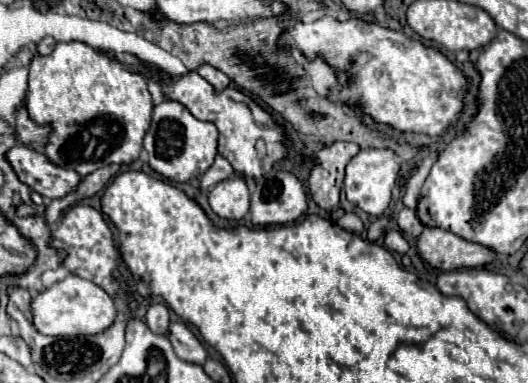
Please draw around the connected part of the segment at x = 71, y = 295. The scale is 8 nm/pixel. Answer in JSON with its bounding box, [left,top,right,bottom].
[30,275,116,335]

